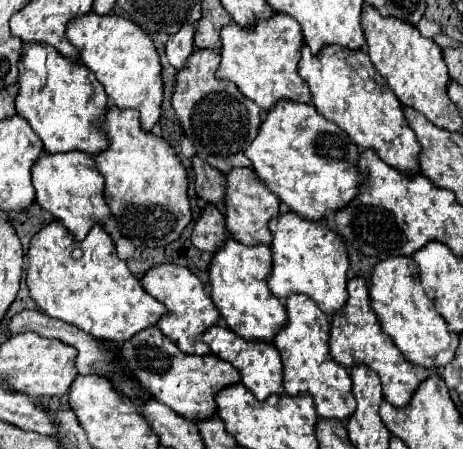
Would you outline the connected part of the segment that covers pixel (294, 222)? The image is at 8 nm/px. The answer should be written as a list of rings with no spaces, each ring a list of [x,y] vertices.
[[[290,212],[272,220],[270,230],[274,236],[270,246],[274,266],[268,278],[272,294],[280,300],[286,300],[292,294],[306,294],[324,314],[340,312],[348,300],[346,282],[350,260],[344,242],[328,228],[326,220],[312,222]]]

